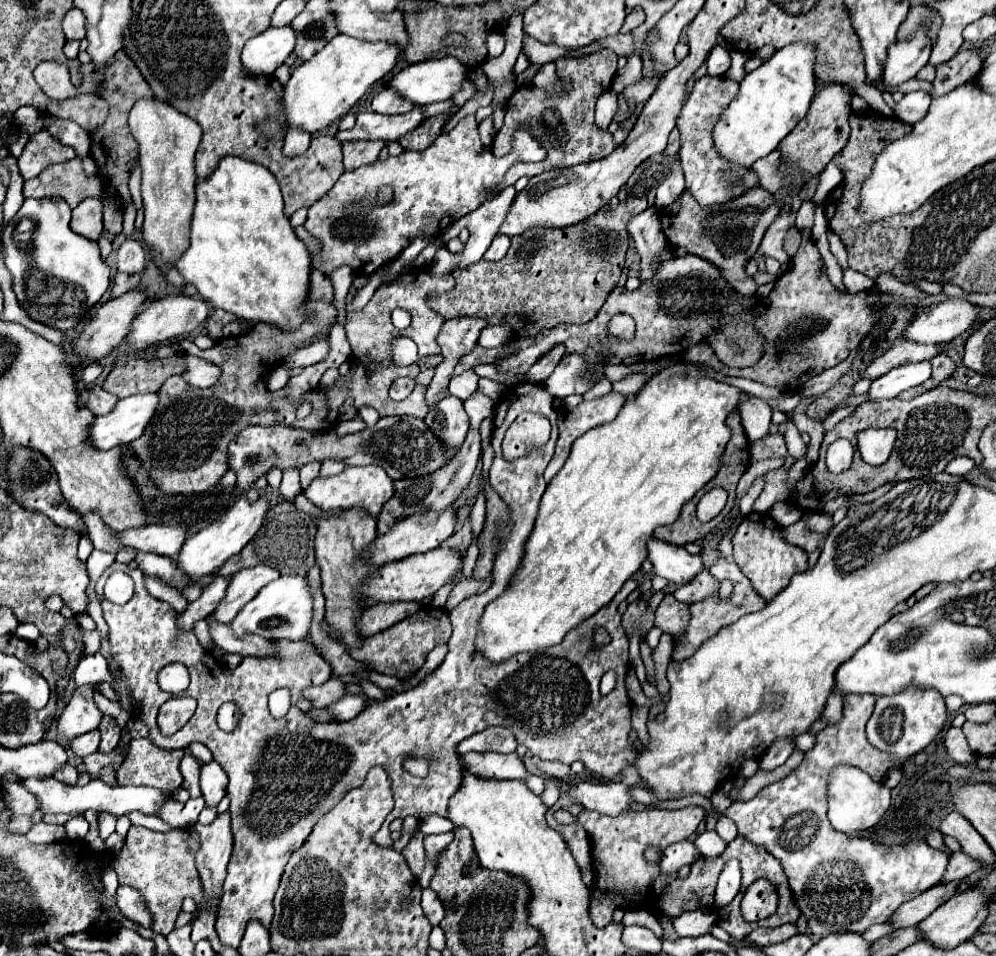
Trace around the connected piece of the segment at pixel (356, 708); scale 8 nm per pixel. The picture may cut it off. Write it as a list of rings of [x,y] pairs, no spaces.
[[[345,695],[337,703],[329,705],[329,711],[333,713],[333,717],[337,721],[349,721],[349,719],[357,717],[363,709],[365,709],[365,699],[359,695]]]

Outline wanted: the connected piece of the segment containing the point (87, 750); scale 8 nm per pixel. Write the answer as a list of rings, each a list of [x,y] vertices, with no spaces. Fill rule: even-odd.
[[[99,729],[95,731],[89,731],[85,735],[79,735],[75,739],[71,739],[71,751],[77,755],[77,757],[87,757],[91,753],[95,753],[99,749]]]

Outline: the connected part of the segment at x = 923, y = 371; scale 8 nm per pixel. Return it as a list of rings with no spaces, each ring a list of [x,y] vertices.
[[[929,361],[903,365],[897,369],[891,369],[883,377],[875,379],[871,389],[867,391],[867,401],[883,401],[883,399],[895,399],[901,391],[907,391],[911,387],[917,387],[925,383],[931,377],[931,365]]]

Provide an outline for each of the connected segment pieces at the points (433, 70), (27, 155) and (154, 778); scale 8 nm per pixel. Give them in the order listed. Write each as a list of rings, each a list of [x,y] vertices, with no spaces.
[[[445,55],[441,59],[427,59],[427,61],[405,67],[389,81],[389,87],[393,87],[397,93],[413,101],[415,105],[429,105],[429,103],[451,99],[451,95],[455,95],[461,89],[463,79],[467,79],[467,67],[459,59]]]
[[[39,131],[35,135],[31,135],[27,147],[23,149],[23,155],[19,157],[19,171],[25,179],[35,177],[37,173],[41,173],[47,165],[55,165],[55,163],[63,163],[75,157],[73,147],[61,145],[49,131]]]
[[[148,738],[132,739],[129,754],[117,771],[117,781],[119,781],[119,785],[149,785],[149,787],[157,787],[161,791],[173,791],[183,781],[183,777],[179,773],[179,761],[181,761],[183,753],[185,753],[183,749],[159,748]]]

